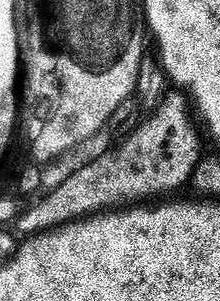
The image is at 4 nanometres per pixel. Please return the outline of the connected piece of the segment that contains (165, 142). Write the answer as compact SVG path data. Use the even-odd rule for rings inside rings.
M181 92L164 96L157 109L147 116L150 118L143 120L119 149L96 158L91 165L80 166L31 209L23 208L16 222L17 232L22 235L47 233L49 229L117 210L127 203L146 203L177 194L174 192L185 185L187 188L193 182L198 161L204 156L202 137L194 126L193 116L191 102Z

